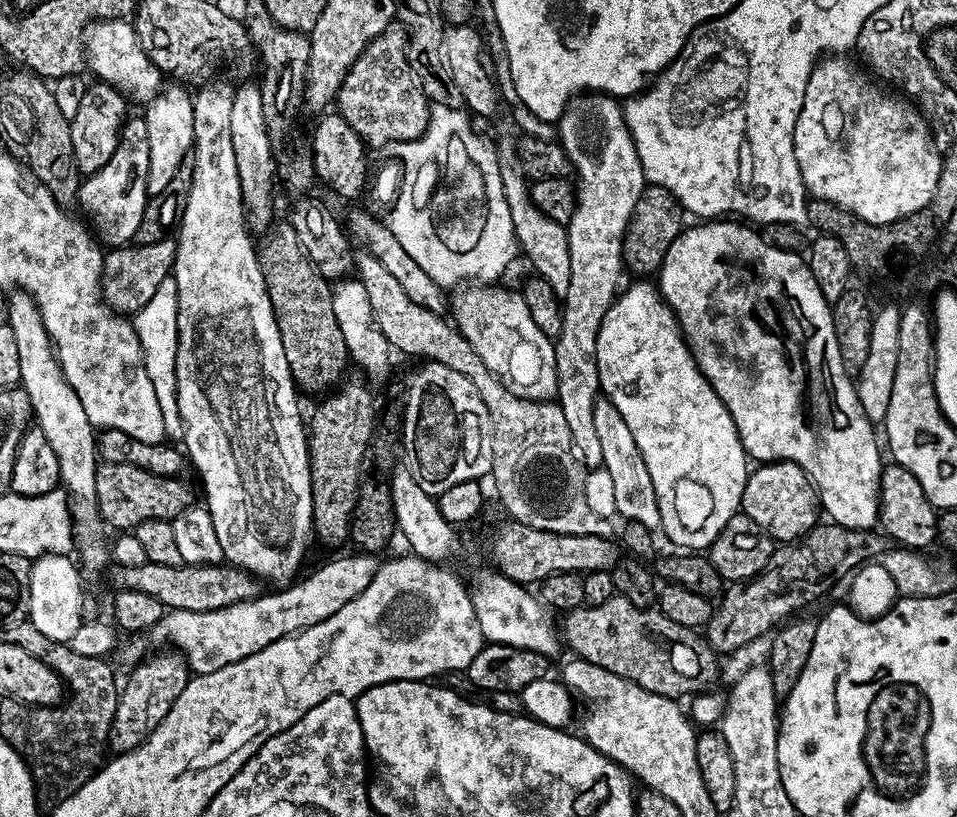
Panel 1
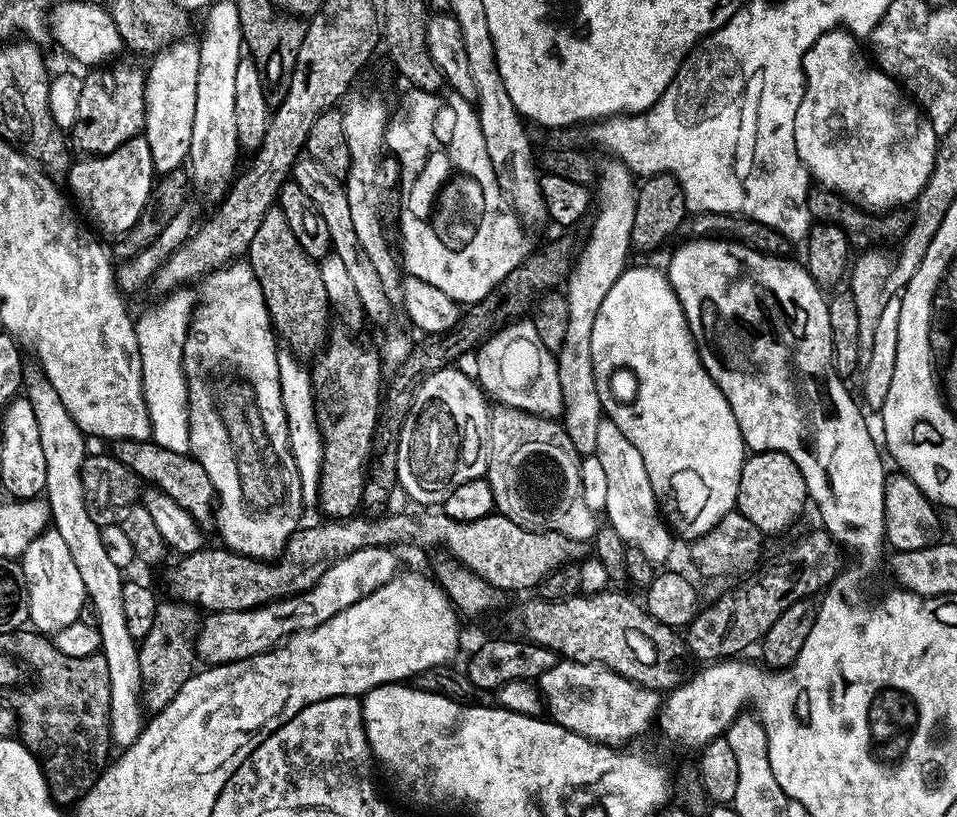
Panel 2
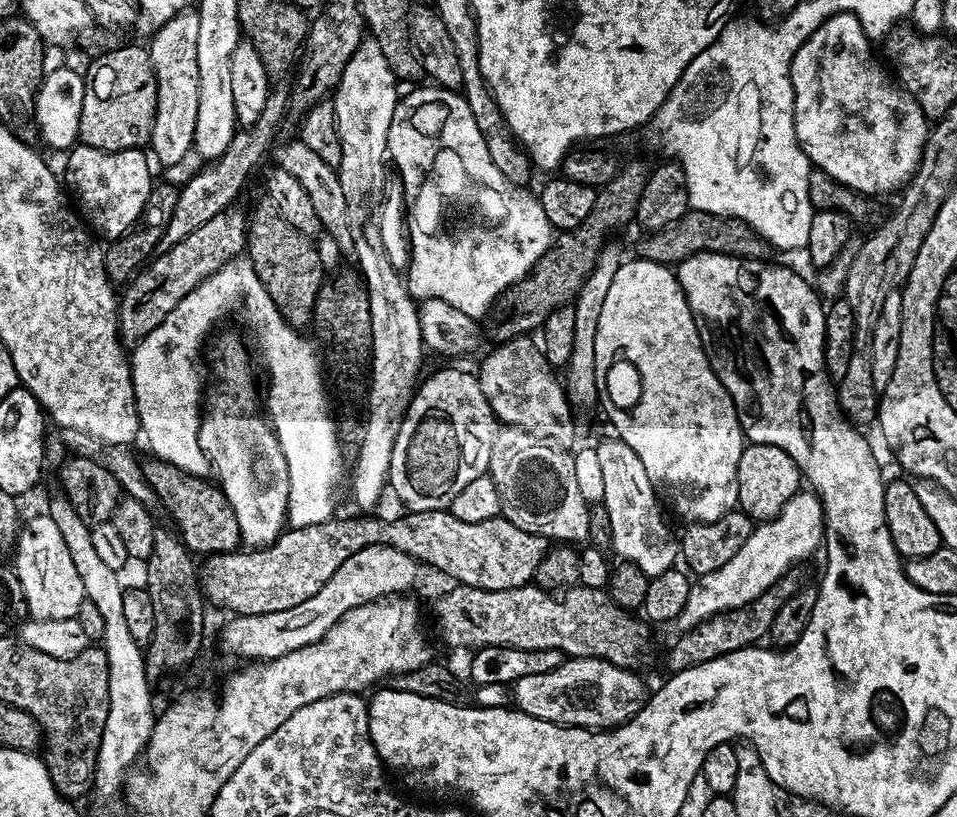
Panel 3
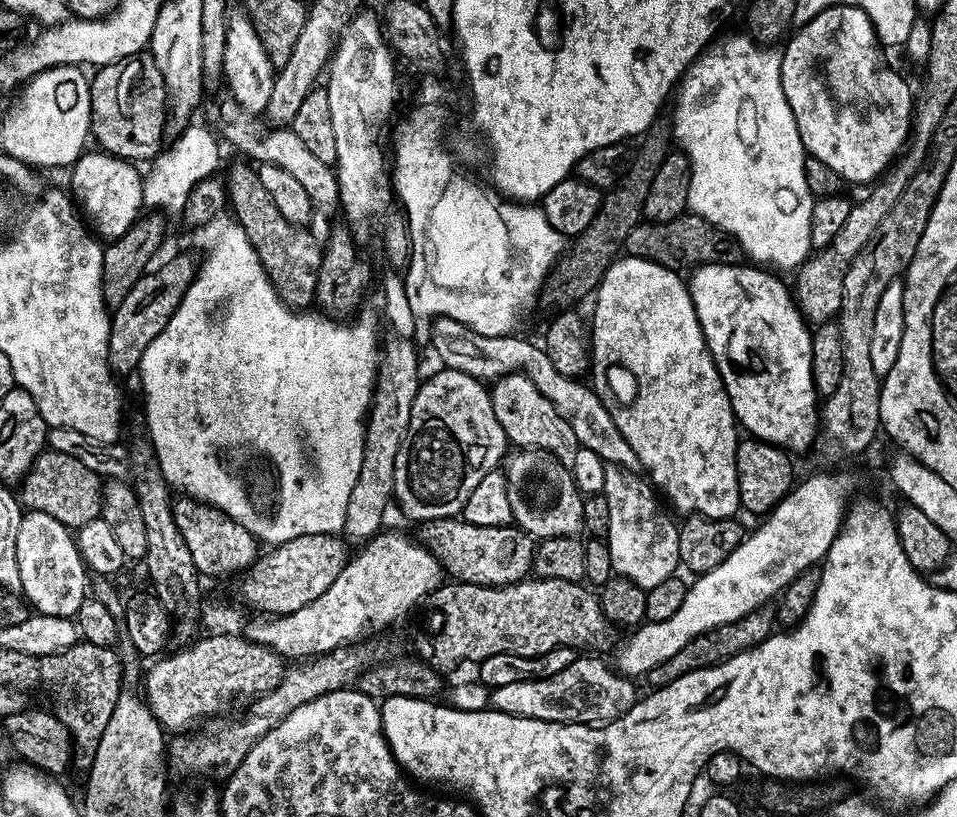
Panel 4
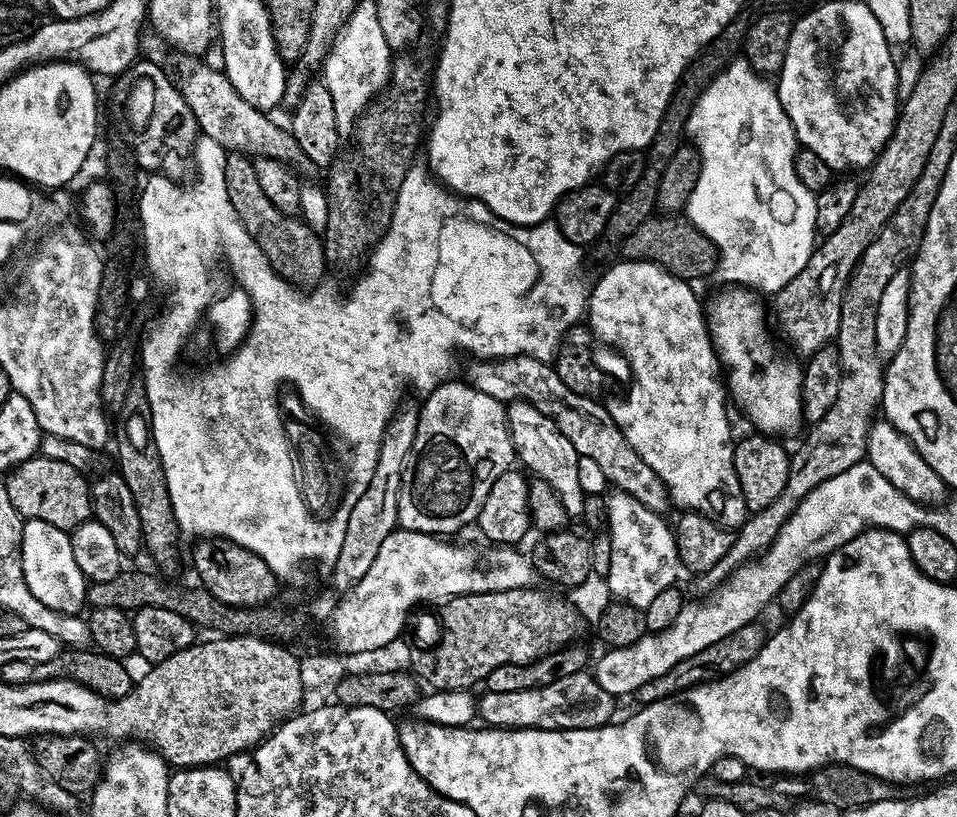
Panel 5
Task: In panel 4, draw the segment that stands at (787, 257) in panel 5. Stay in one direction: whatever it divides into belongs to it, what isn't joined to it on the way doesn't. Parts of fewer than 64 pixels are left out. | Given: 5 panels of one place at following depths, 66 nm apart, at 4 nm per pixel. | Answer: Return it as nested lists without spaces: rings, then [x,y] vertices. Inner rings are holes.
[[[747,34],[732,36],[729,40],[724,40],[720,45],[718,44],[709,47],[707,51],[692,61],[688,71],[684,73],[679,81],[678,91],[674,96],[676,109],[673,110],[672,116],[670,115],[675,143],[678,145],[679,151],[688,155],[688,161],[692,167],[690,194],[688,195],[688,206],[691,215],[706,218],[706,222],[710,222],[714,226],[718,226],[722,231],[727,232],[736,241],[741,253],[745,257],[749,256],[749,258],[747,257],[749,261],[755,262],[760,266],[771,266],[773,269],[799,269],[800,265],[808,259],[813,251],[810,232],[814,197],[812,191],[806,186],[806,170],[804,169],[806,153],[802,138],[798,134],[798,122],[794,122],[794,110],[790,110],[790,102],[786,102],[786,94],[782,90],[781,49],[776,46],[758,44]]]

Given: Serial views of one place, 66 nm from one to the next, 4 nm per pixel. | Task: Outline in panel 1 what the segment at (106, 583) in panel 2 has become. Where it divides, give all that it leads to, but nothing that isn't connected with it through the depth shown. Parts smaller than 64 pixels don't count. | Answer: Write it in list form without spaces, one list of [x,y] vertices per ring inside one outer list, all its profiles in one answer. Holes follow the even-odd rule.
[[[23,290],[11,293],[12,301],[8,304],[6,322],[14,330],[14,338],[18,342],[18,366],[20,367],[19,387],[30,398],[35,427],[46,434],[46,442],[50,442],[60,467],[60,484],[70,497],[72,522],[78,544],[84,549],[80,556],[84,559],[83,567],[100,568],[109,563],[110,552],[104,544],[105,525],[100,518],[96,505],[96,470],[98,453],[96,451],[97,433],[92,423],[86,418],[84,404],[78,402],[78,394],[66,382],[60,364],[48,336],[46,326],[40,317],[35,300]]]

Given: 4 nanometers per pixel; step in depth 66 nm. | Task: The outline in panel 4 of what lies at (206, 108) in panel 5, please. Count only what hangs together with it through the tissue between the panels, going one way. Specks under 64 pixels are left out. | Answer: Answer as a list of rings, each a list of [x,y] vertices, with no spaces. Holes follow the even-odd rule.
[[[231,96],[225,97],[218,108],[219,135],[225,138],[238,150],[243,157],[255,163],[268,163],[282,166],[284,170],[290,170],[290,174],[306,186],[306,192],[310,195],[313,205],[321,209],[335,207],[340,200],[340,187],[338,186],[335,169],[328,165],[304,145],[302,138],[294,134],[291,127],[273,127],[266,135],[266,130],[257,121],[253,113],[246,111],[241,104]]]

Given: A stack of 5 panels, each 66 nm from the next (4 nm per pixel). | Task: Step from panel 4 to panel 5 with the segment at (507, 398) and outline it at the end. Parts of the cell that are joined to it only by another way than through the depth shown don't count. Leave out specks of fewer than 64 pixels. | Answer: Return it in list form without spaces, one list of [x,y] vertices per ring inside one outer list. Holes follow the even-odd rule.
[[[517,398],[507,405],[508,429],[512,435],[512,447],[521,465],[526,464],[539,479],[544,480],[556,492],[569,517],[582,517],[582,486],[578,486],[578,458],[580,453],[574,450],[570,438],[558,428],[555,422],[542,410],[538,410],[528,400]]]

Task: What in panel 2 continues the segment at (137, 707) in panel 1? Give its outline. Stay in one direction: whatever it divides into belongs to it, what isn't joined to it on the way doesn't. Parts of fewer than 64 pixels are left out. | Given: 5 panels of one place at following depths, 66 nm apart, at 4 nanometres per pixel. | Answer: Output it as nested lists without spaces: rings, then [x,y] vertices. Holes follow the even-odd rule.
[[[157,603],[154,626],[150,626],[150,634],[138,644],[142,704],[152,714],[161,712],[172,701],[174,694],[194,675],[198,664],[193,637],[200,631],[201,613],[191,604],[167,603]]]

